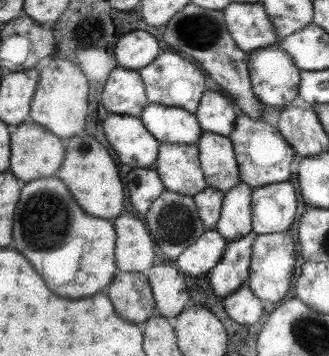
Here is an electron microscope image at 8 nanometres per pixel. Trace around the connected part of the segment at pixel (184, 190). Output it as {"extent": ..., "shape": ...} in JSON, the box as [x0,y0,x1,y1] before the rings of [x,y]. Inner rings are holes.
{"extent":[152,143,207,197],"shape":[[[159,143],[158,154],[152,169],[158,174],[167,191],[193,197],[207,186],[199,168],[198,149],[195,144]]]}

